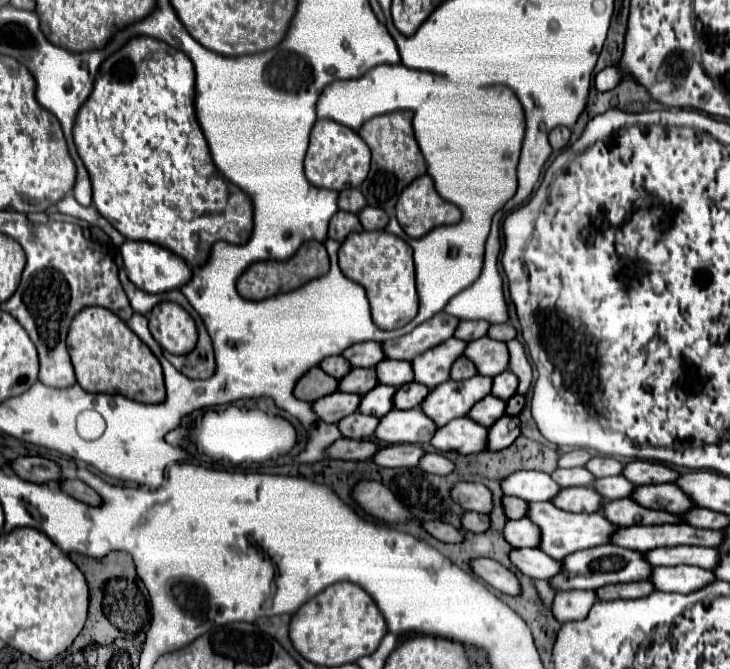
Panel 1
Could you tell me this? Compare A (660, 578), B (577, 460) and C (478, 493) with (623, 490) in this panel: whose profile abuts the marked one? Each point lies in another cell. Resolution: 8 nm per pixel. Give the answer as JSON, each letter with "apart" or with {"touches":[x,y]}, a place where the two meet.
{"A":"apart","B":"apart","C":"apart"}

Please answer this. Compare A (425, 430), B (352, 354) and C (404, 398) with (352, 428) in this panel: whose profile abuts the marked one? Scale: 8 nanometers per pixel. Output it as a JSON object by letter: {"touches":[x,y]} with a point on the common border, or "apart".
{"A":{"touches":[375,428]},"B":"apart","C":"apart"}

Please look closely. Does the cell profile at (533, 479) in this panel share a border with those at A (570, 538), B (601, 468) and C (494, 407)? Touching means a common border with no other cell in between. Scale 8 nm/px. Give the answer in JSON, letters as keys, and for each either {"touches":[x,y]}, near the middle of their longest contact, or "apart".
{"A":{"touches":[539,501]},"B":"apart","C":"apart"}

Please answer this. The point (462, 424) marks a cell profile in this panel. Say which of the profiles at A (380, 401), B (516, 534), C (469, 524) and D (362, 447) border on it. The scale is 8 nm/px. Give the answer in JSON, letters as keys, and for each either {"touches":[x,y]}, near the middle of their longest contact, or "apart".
{"A":"apart","B":"apart","C":"apart","D":"apart"}

